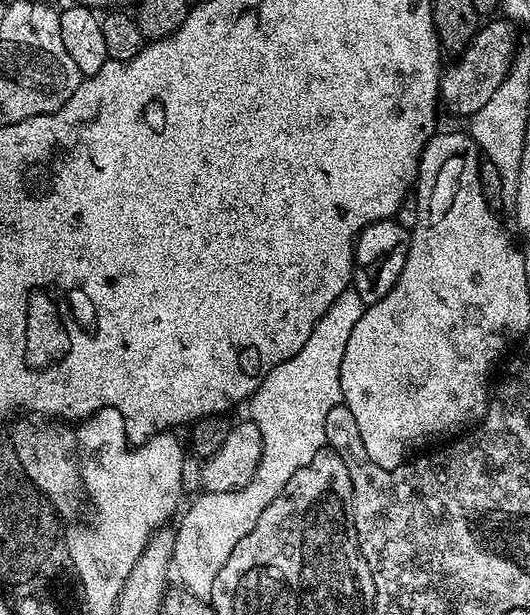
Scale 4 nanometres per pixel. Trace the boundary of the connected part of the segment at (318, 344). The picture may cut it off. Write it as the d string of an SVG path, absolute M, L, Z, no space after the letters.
M354 288L341 292L341 296L333 300L329 312L325 312L325 316L317 320L309 340L305 340L305 348L301 348L297 356L289 356L289 360L277 364L277 368L270 370L263 377L263 382L256 388L255 393L251 395L249 418L257 424L257 428L261 428L261 460L257 464L257 472L253 472L251 479L237 490L216 494L200 493L194 499L196 502L187 511L186 509L182 511L183 519L181 519L182 514L178 519L180 522L175 530L173 570L176 575L179 573L179 578L183 581L180 582L182 589L188 590L193 596L201 599L208 597L213 588L213 580L217 580L217 572L221 572L221 564L229 556L229 552L233 552L233 548L237 548L237 544L241 544L241 540L245 540L245 536L253 532L253 524L257 524L261 512L265 512L265 508L278 496L281 488L289 484L289 476L293 476L297 468L309 464L309 460L313 460L313 456L317 456L317 452L321 452L327 446L325 416L329 413L329 408L340 405L343 400L339 379L341 356L345 356L345 344L349 344L349 332L353 332L357 320L361 320L364 309L361 296L357 296Z

